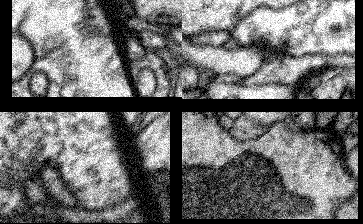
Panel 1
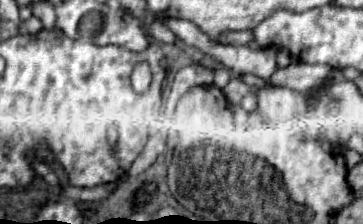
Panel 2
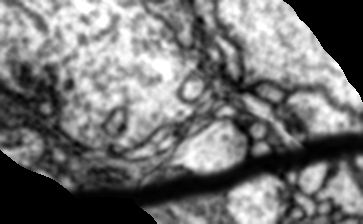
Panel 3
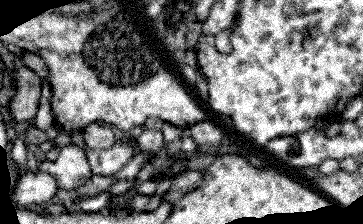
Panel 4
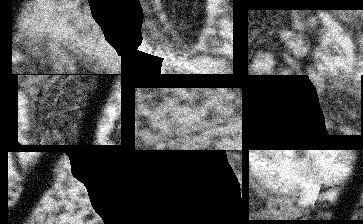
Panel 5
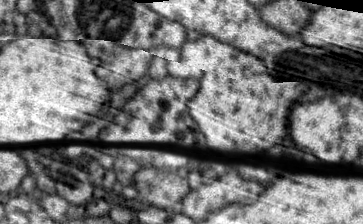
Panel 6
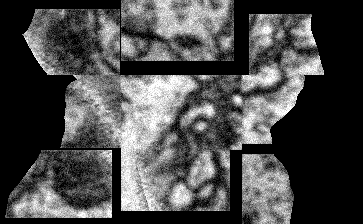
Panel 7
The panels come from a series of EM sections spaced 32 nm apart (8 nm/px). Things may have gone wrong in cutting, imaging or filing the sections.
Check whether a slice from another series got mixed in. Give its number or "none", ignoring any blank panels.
6

